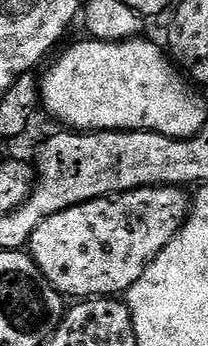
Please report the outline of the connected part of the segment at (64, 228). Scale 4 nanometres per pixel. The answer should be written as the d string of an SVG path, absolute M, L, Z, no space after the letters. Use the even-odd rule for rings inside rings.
M144 186L138 190L129 190L126 194L110 194L107 198L84 202L43 220L43 224L35 228L27 252L43 276L47 276L49 283L66 299L121 296L129 291L135 280L139 280L139 276L143 276L155 256L159 256L159 252L171 244L173 237L189 219L190 209L190 195L180 186Z

